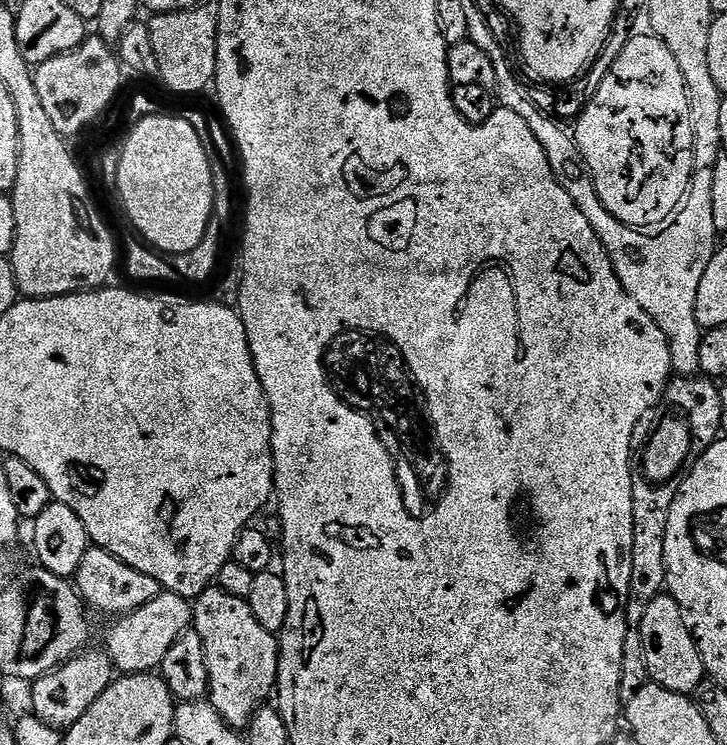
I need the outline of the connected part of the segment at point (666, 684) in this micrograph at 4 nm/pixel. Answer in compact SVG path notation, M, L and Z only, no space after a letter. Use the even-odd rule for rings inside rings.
M661 594L646 606L642 614L642 646L646 650L648 678L666 690L683 696L695 693L698 685L705 683L706 673L698 646L682 618L682 610L671 594Z

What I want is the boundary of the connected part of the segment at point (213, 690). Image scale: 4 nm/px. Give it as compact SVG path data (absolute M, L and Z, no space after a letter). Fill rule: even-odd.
M219 586L206 589L194 601L194 630L202 638L202 646L206 646L206 670L210 670L208 696L214 710L222 714L222 718L231 728L247 729L248 723L260 708L265 707L273 699L278 678L278 658L280 657L280 641L277 633L266 630L258 618L254 618L254 610L250 610L247 600L234 598L234 594L226 594Z

